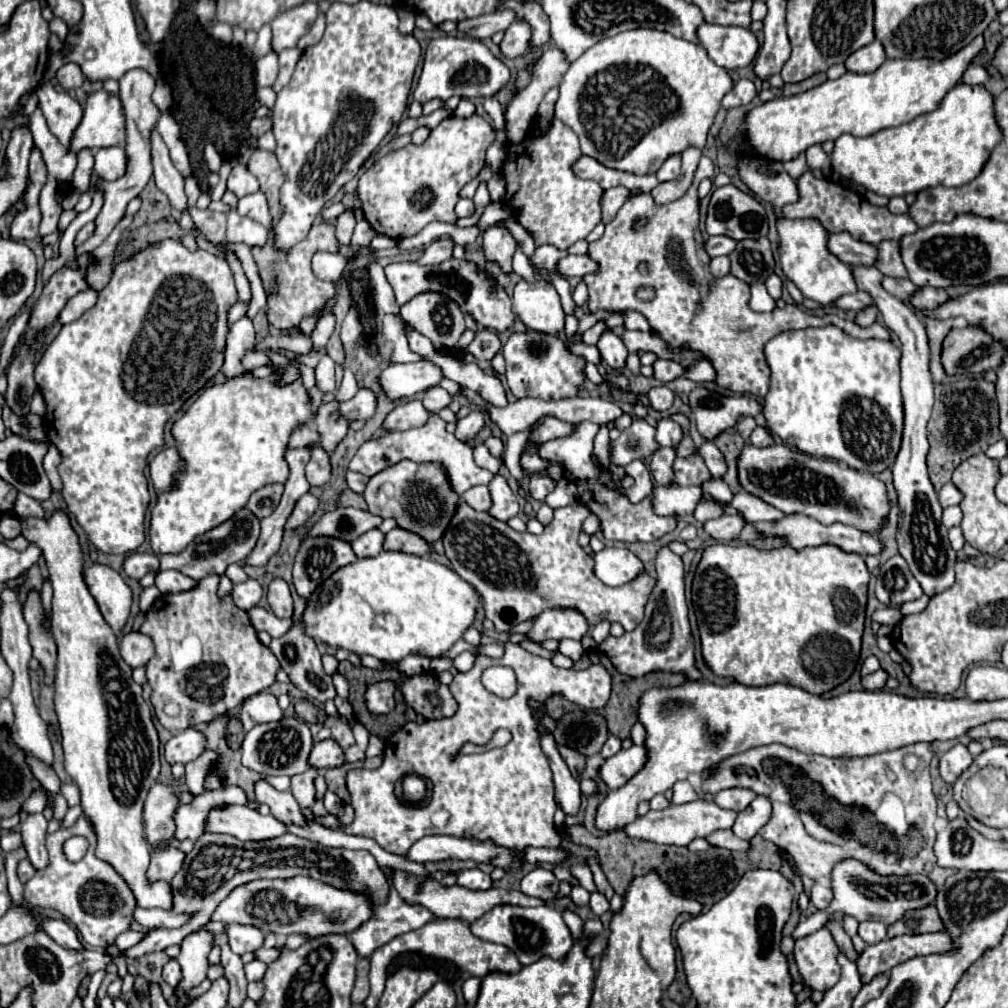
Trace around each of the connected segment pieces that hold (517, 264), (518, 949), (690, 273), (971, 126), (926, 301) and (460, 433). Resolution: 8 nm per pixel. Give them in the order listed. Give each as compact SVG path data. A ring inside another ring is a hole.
M517 248L517 254L513 256L513 270L515 270L517 274L521 274L523 280L535 282L535 276L527 276L527 274L531 274L531 264L529 264L527 256L525 256L519 248Z
M495 906L485 916L475 920L469 928L481 940L503 944L503 946L511 948L523 966L533 964L545 956L563 960L563 958L567 958L569 950L573 948L573 938L569 934L569 928L565 926L563 914L551 906L537 906L537 908Z
M701 156L693 184L689 186L689 190L679 200L669 202L665 206L657 206L649 194L639 194L639 196L631 196L621 206L617 216L605 226L605 234L601 236L601 240L589 244L589 258L597 260L601 266L601 270L597 274L583 278L583 282L589 288L589 310L591 312L595 312L595 310L637 310L637 312L641 312L647 318L653 332L661 340L669 342L673 348L689 348L689 350L701 352L703 358L707 358L713 364L713 368L717 372L719 388L725 388L725 390L731 390L737 394L761 394L761 396L767 394L767 390L769 390L769 366L765 364L763 348L771 338L775 338L787 330L835 324L853 338L881 338L881 340L889 338L889 330L877 322L867 326L867 328L861 328L851 320L839 318L837 314L815 316L797 304L787 304L785 308L775 308L771 312L753 312L749 308L749 286L745 282L741 282L733 274L727 274L723 278L715 278L709 270L711 258L703 248L703 236L699 230L699 196L697 196L699 182L703 178L713 178L713 170L715 170L713 162L707 156ZM637 216L649 218L649 224L641 232L635 232L631 228L631 224ZM639 262L649 264L647 276L639 274L639 270L637 270ZM637 286L653 286L657 292L657 298L653 302L641 302L635 296Z
M957 84L935 112L921 114L907 124L883 128L863 138L843 134L835 140L831 162L833 170L841 176L875 194L893 198L909 192L917 194L939 184L957 188L971 182L1001 140L1003 130L995 118L993 94L985 86Z
M921 288L917 294L913 294L913 298L909 298L909 302L915 306L915 308L925 308L925 310L935 310L937 306L945 304L953 300L945 290L941 288Z
M475 408L469 416L457 420L457 430L455 430L455 436L459 440L465 440L469 436L477 436L477 430L481 430L481 426L485 424L485 414L483 410Z

